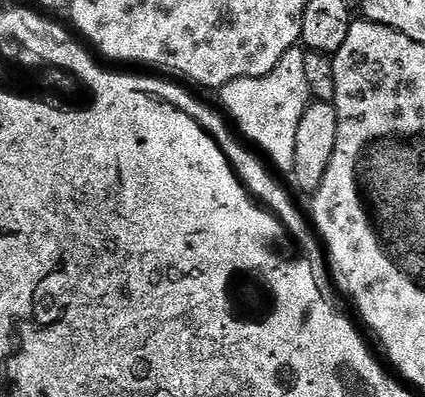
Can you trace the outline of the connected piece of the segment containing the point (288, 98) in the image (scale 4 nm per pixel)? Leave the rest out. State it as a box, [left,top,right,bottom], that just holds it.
[219,47,311,171]

